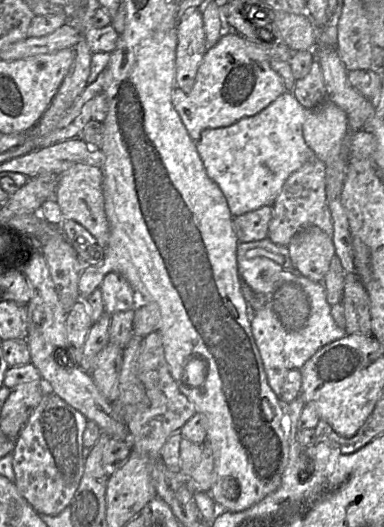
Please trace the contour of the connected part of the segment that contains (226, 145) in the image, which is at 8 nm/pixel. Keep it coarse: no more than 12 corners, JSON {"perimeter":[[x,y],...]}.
{"perimeter":[[284,91],[196,141],[232,217],[272,205],[315,152]]}

